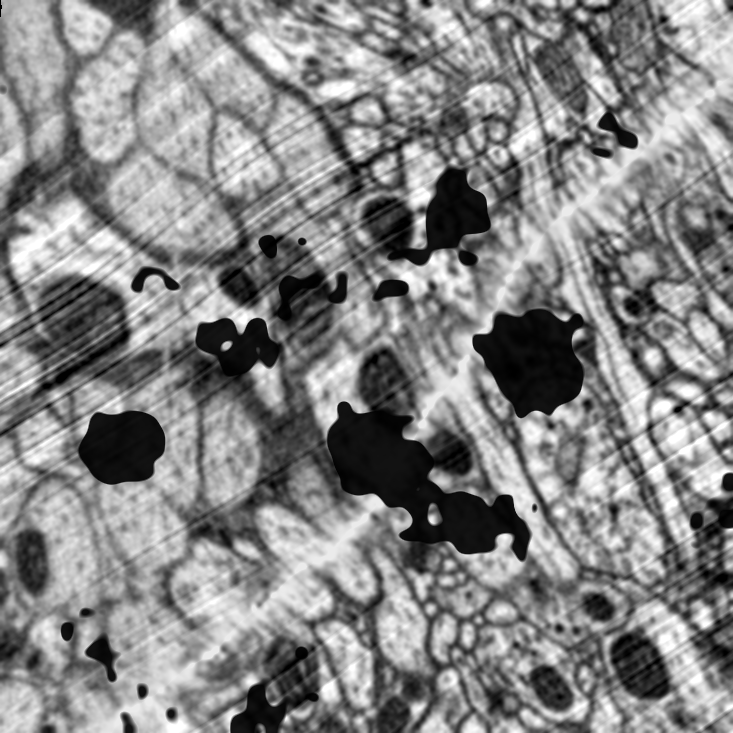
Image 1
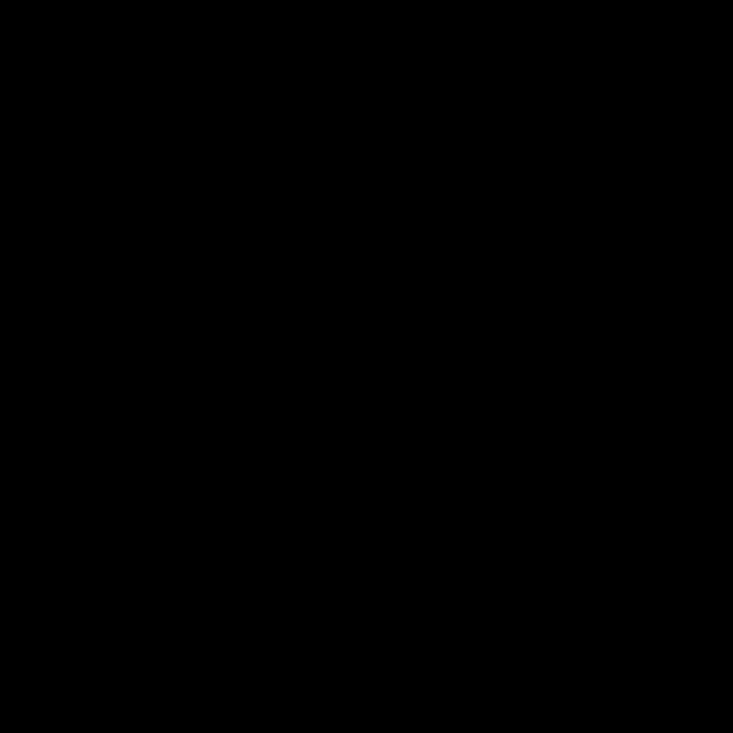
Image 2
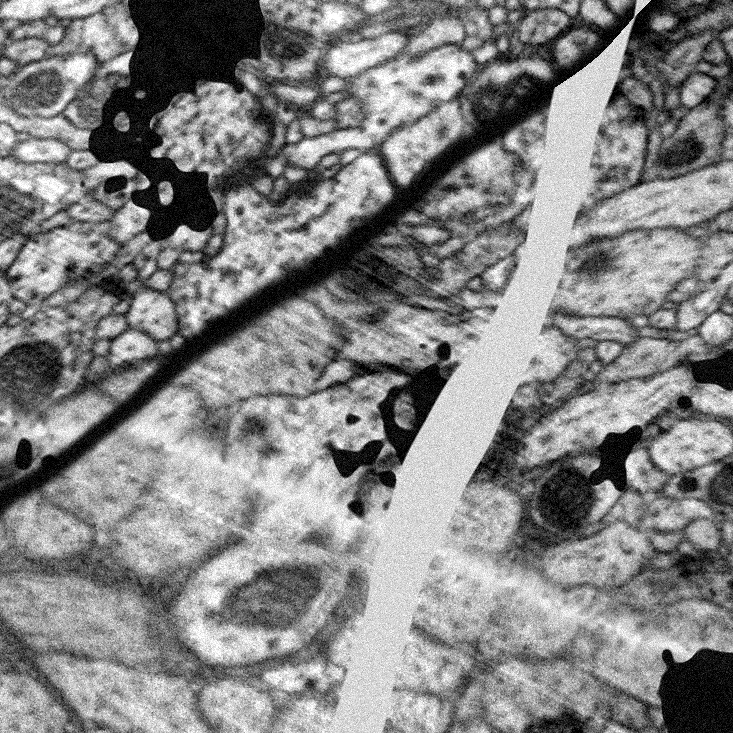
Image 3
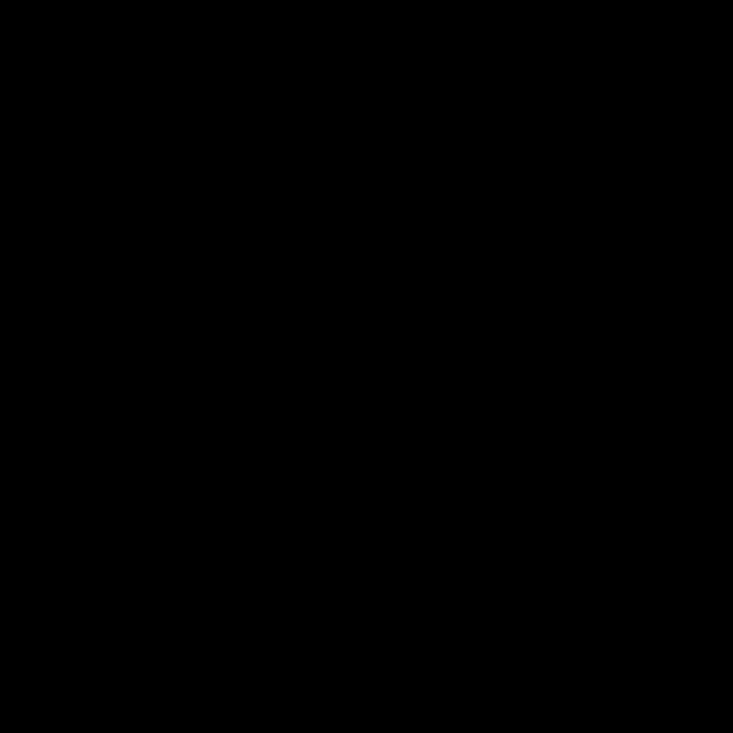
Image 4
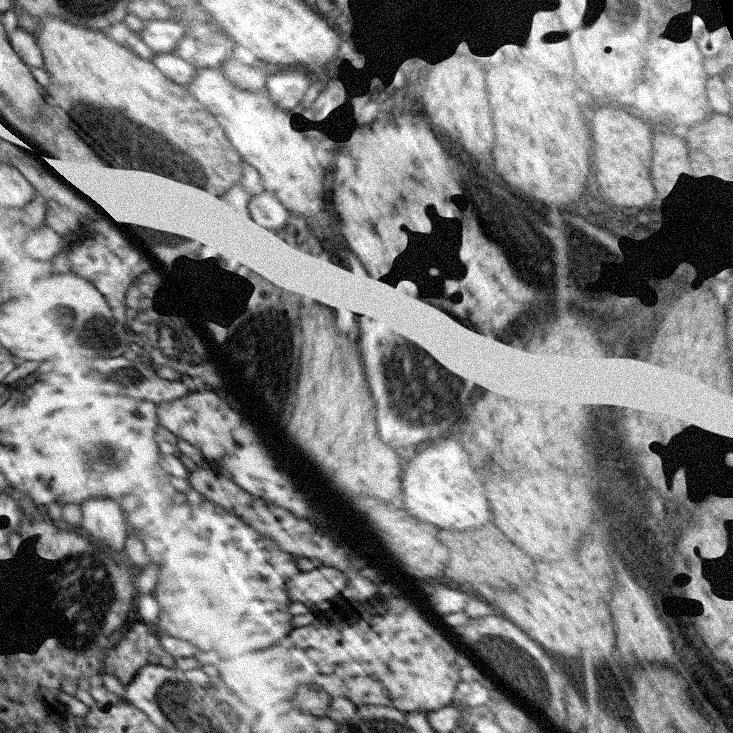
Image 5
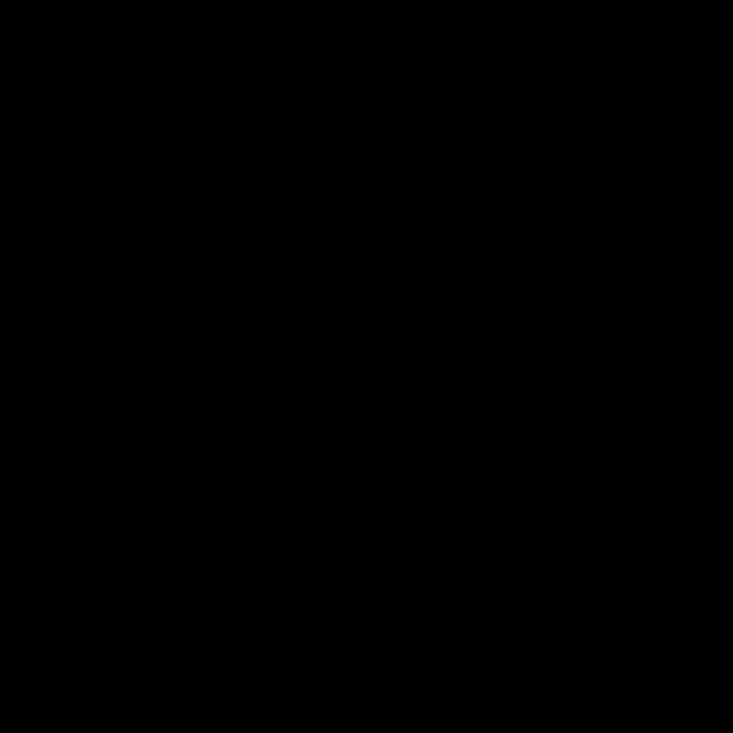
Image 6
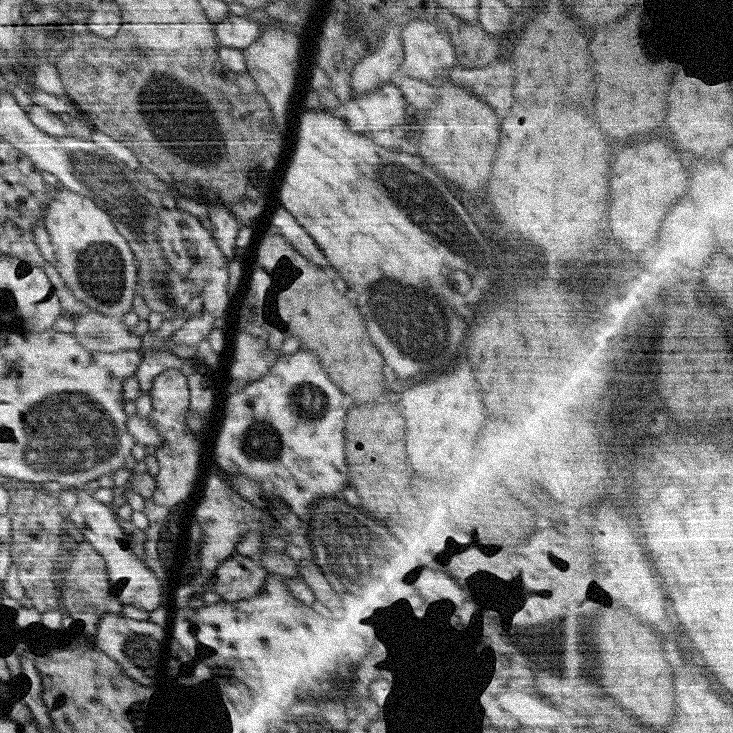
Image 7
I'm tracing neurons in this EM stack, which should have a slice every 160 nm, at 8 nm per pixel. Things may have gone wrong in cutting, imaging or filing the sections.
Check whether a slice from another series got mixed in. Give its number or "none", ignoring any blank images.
none

